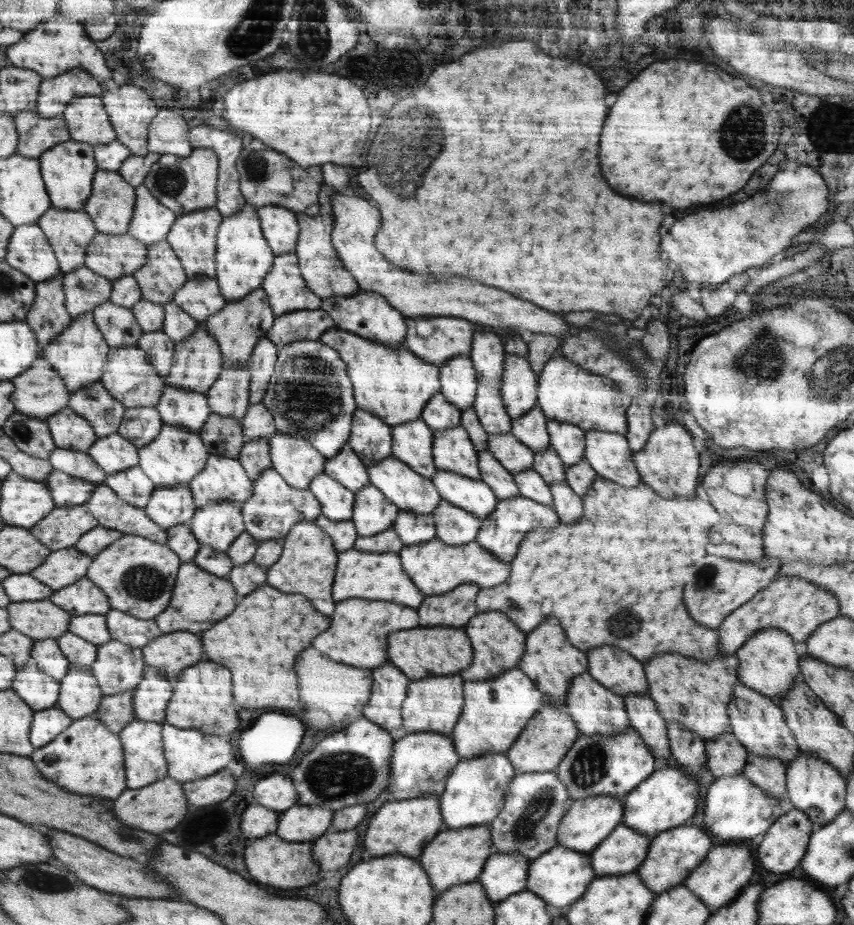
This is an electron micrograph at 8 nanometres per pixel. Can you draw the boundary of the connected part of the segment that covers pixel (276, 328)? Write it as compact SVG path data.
M323 308L301 310L275 317L267 339L276 346L283 347L285 344L300 340L319 340L326 330L334 327L335 322Z

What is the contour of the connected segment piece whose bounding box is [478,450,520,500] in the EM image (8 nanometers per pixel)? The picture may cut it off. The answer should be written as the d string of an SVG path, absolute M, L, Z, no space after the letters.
M490 451L479 452L478 459L481 479L494 491L496 498L502 500L520 495L514 475Z

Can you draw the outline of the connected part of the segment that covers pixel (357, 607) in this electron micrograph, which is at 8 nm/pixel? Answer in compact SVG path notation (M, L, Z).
M352 598L352 602L340 602L340 606L336 606L332 630L328 630L328 634L320 634L320 638L316 638L312 646L324 650L324 654L336 662L361 669L378 669L379 666L390 662L390 656L386 654L388 634L392 630L404 630L414 626L418 626L418 614L408 606L396 602L372 602Z

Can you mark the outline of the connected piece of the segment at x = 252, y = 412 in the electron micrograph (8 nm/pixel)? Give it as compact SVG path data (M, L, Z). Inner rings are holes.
M262 401L250 404L246 416L241 418L240 423L245 442L260 439L269 440L278 430L274 415L267 409L267 406L264 406Z

